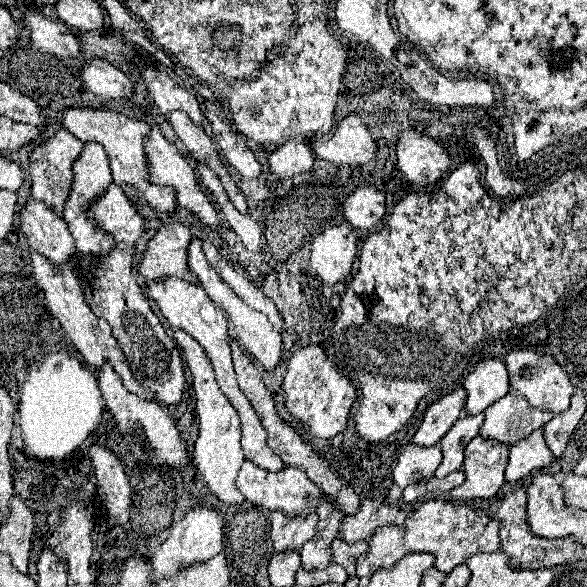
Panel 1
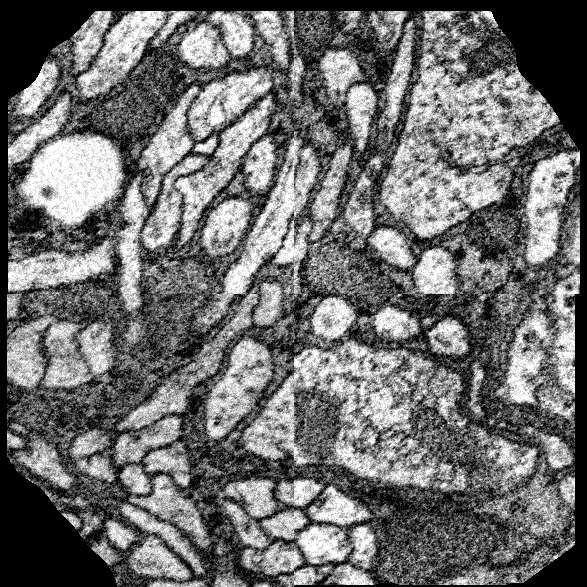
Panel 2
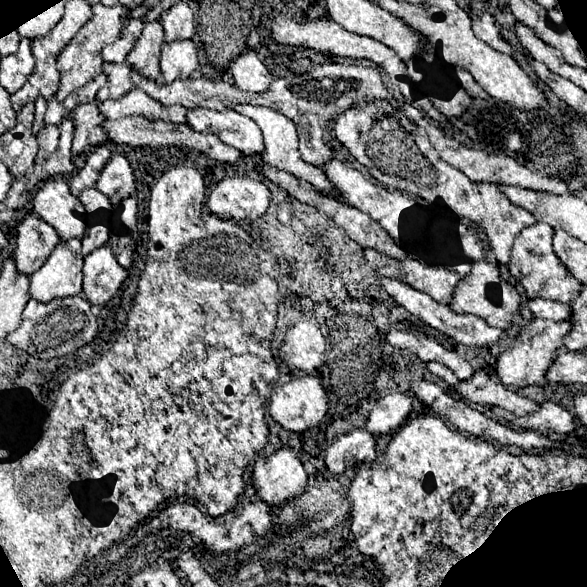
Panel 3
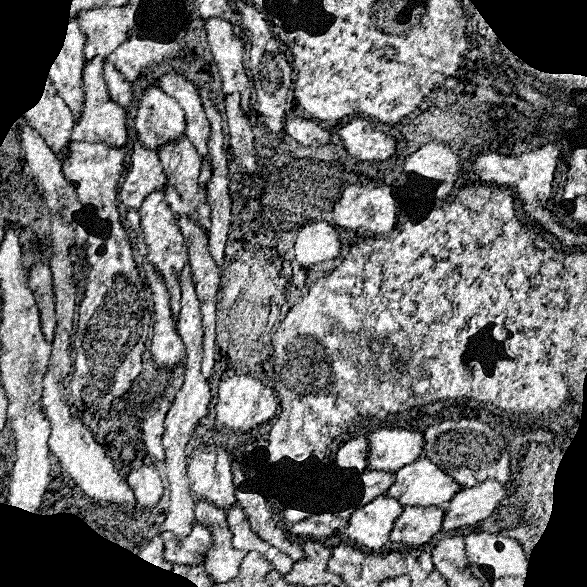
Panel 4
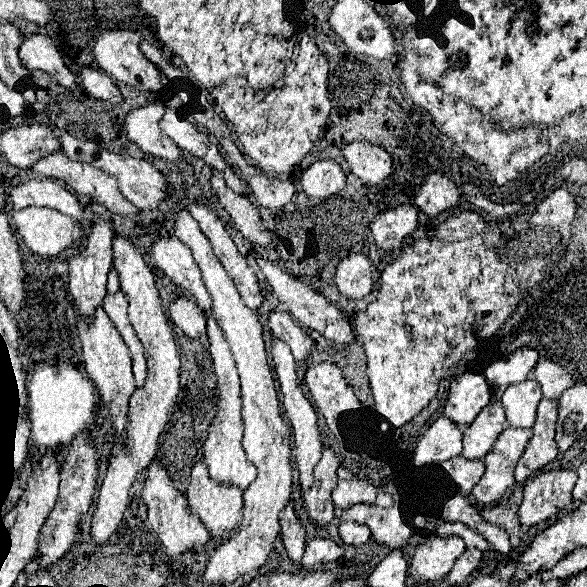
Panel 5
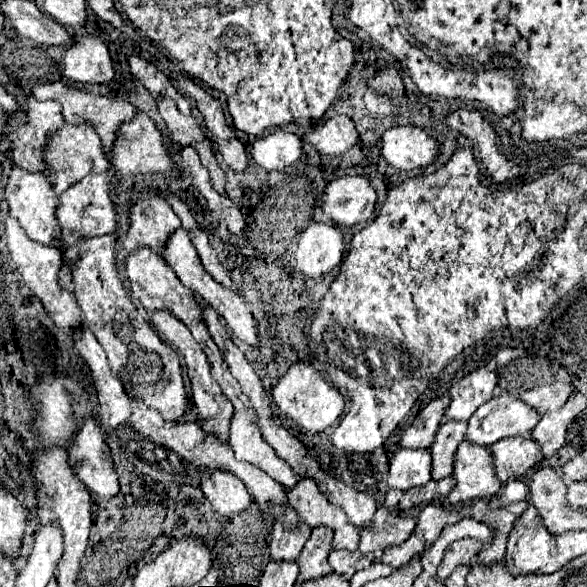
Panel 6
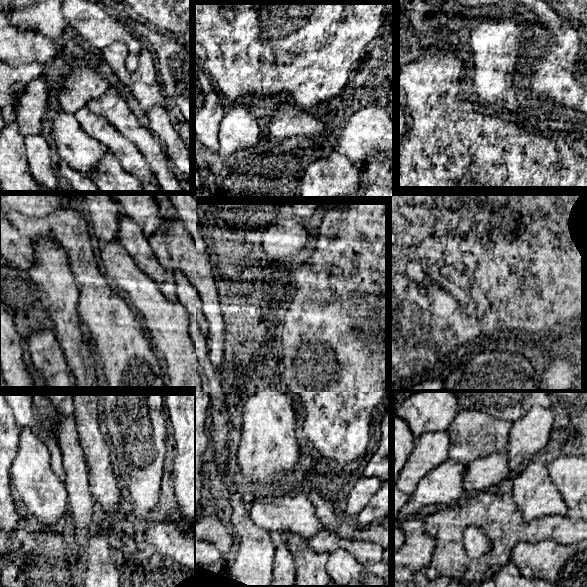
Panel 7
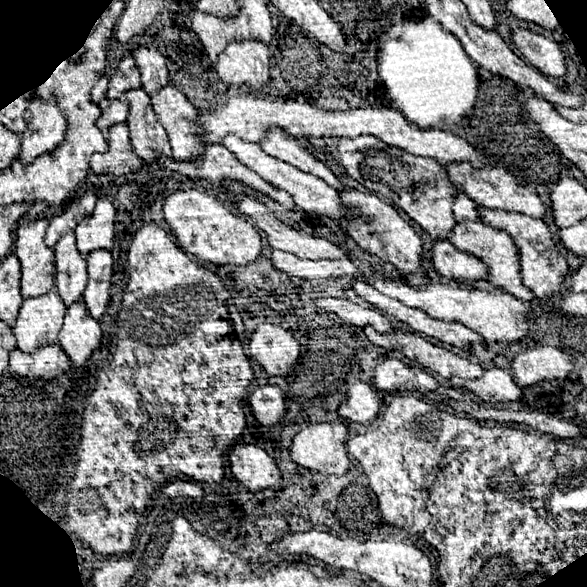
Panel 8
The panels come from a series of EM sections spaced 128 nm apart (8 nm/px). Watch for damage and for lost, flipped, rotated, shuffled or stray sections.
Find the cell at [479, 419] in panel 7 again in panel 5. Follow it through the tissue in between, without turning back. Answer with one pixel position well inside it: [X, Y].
[521, 400]

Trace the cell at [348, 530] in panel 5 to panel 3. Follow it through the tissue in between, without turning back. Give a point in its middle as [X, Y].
[117, 84]

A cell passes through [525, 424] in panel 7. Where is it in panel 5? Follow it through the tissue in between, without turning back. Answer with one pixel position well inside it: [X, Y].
[577, 406]

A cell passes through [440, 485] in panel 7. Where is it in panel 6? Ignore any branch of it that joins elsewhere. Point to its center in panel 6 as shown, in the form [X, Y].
[475, 472]

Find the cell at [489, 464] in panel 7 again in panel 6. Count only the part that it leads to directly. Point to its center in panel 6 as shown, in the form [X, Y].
[513, 457]

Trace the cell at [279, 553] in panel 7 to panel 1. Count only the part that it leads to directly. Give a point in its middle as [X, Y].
[288, 532]

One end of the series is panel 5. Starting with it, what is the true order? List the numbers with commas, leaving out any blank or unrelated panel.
5, 2, 8, 1, 6, 3, 4, 7

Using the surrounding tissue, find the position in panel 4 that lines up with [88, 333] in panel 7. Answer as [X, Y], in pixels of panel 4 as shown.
[85, 266]

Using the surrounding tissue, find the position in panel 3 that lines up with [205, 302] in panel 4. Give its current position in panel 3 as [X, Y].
[346, 221]

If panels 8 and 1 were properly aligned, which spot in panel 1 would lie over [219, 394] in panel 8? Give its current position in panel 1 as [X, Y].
[411, 251]

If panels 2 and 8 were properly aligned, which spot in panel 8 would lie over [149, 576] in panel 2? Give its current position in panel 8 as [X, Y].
[17, 131]

